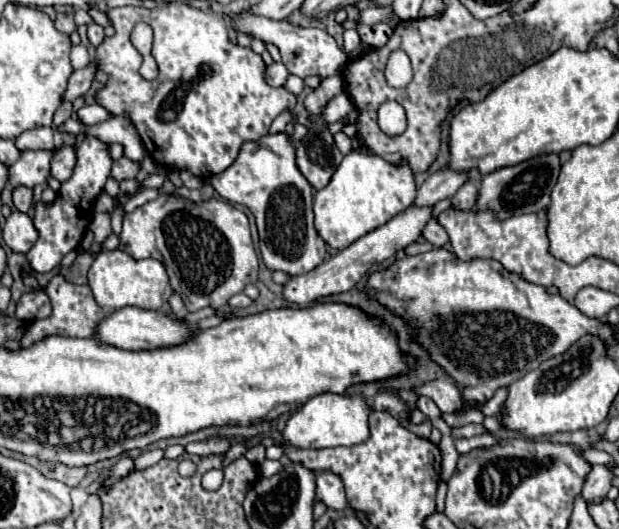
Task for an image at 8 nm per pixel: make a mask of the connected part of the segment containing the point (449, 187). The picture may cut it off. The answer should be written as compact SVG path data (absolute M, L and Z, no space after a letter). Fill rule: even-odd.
M443 169L435 175L431 175L421 189L417 189L417 197L413 201L413 205L417 207L433 207L437 201L453 197L457 193L457 189L465 183L465 181L479 181L481 175L479 171L471 171L471 173L457 173L451 169Z

